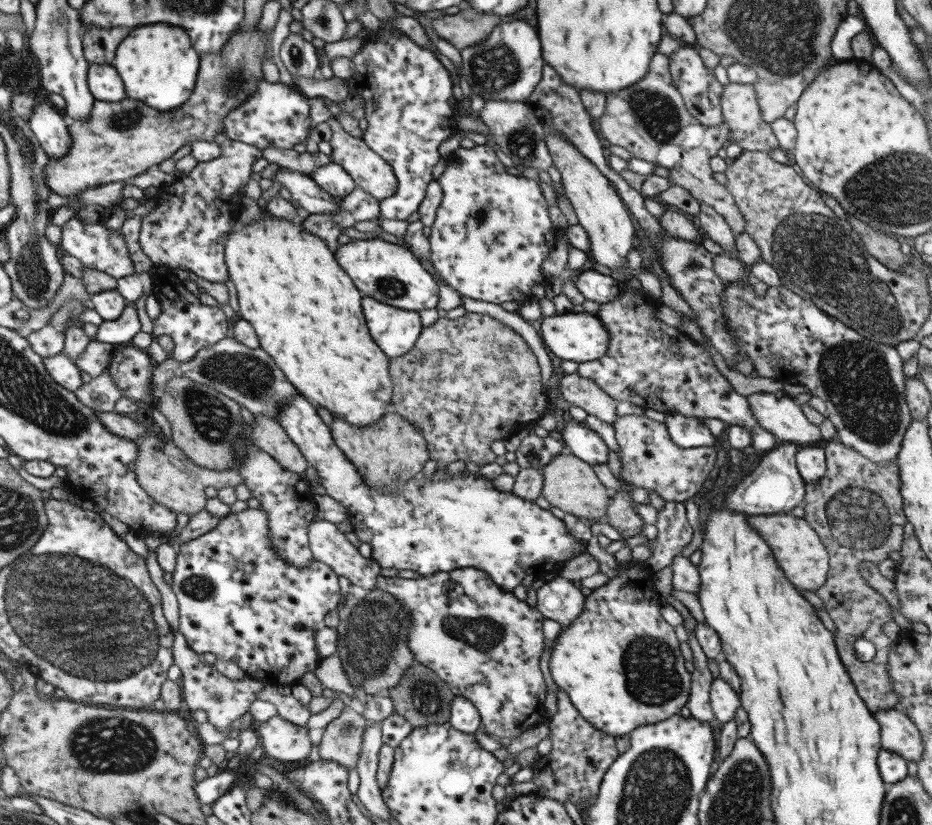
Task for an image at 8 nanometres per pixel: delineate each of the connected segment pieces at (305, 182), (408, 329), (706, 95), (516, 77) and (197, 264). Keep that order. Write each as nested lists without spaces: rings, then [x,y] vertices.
[[[280,169],[273,174],[273,183],[286,188],[291,201],[304,208],[308,214],[336,213],[337,198],[321,190],[307,175]]]
[[[364,294],[360,305],[368,333],[385,356],[395,358],[412,348],[423,327],[416,311],[401,310]]]
[[[680,46],[668,56],[668,69],[673,84],[683,99],[685,109],[703,126],[719,126],[722,122],[720,97],[722,84],[712,75],[698,55],[697,47]]]
[[[513,19],[502,22],[481,42],[466,46],[459,50],[461,56],[460,71],[465,78],[470,92],[485,100],[509,100],[509,102],[524,102],[542,75],[541,48],[535,29],[523,19]]]
[[[218,135],[215,144],[219,146],[219,156],[208,162],[199,162],[187,174],[183,174],[175,182],[159,185],[153,196],[156,205],[140,220],[138,244],[152,264],[162,264],[171,269],[183,266],[187,271],[209,282],[224,282],[228,278],[228,270],[224,263],[223,243],[233,233],[235,225],[235,210],[239,206],[238,190],[245,186],[251,176],[251,166],[262,158],[262,152],[250,145],[228,140]]]

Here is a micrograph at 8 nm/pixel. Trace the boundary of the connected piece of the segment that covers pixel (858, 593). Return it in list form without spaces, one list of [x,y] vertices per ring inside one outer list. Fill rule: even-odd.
[[[836,439],[829,440],[824,447],[825,472],[810,487],[804,489],[805,494],[801,504],[805,522],[816,532],[828,554],[825,584],[815,590],[814,594],[823,603],[825,613],[833,621],[835,627],[833,643],[837,655],[839,655],[839,660],[847,671],[856,693],[865,703],[867,711],[871,714],[881,712],[881,710],[902,712],[898,696],[892,691],[891,681],[888,679],[888,672],[886,672],[887,656],[889,656],[892,641],[881,631],[881,625],[892,620],[889,606],[882,596],[868,586],[857,570],[859,562],[867,560],[878,564],[888,558],[889,552],[899,552],[901,548],[902,526],[906,518],[902,509],[896,458],[891,463],[885,463],[884,465],[872,463],[854,448],[849,448]],[[857,639],[865,639],[875,647],[875,655],[871,661],[861,662],[855,659],[853,644]]]

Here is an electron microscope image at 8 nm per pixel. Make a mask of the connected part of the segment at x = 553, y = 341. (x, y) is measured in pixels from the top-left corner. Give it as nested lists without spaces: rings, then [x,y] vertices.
[[[584,311],[544,316],[539,324],[539,336],[541,336],[545,349],[555,361],[571,360],[578,364],[599,358],[605,352],[608,343],[608,336],[601,322]]]

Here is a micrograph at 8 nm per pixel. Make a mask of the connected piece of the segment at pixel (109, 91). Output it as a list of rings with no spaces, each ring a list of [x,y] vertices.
[[[89,63],[86,81],[94,100],[113,103],[126,98],[123,81],[111,65]]]

